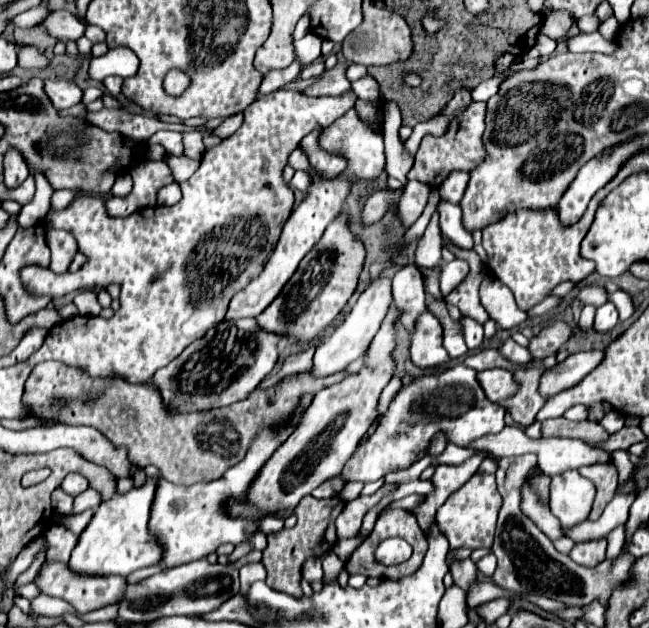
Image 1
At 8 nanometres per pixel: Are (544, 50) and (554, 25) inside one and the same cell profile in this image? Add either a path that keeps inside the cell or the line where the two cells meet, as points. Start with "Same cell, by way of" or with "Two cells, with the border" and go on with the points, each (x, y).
Two cells, with the border (539, 32), (544, 33), (544, 35), (549, 35), (550, 39), (554, 39), (555, 41), (557, 41)

